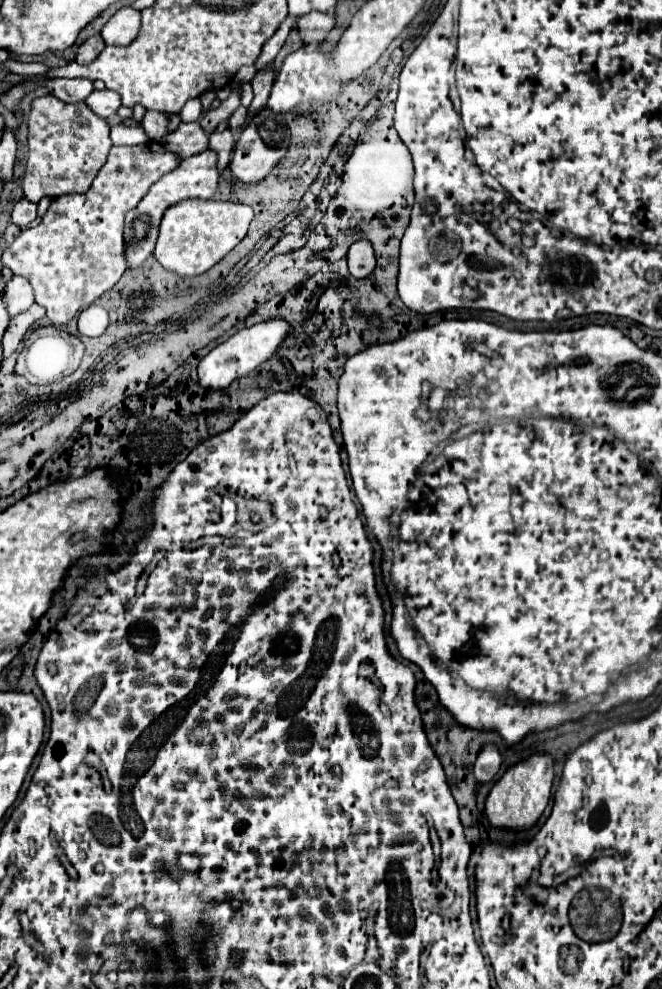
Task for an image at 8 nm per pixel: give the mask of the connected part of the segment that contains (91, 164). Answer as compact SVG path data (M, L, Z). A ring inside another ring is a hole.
M51 94L35 98L29 112L29 158L23 180L25 198L39 202L43 196L87 192L95 174L105 164L111 146L107 122L95 116L85 102L67 104Z

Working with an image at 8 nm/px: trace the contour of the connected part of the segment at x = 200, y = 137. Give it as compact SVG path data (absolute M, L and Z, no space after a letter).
M181 122L173 132L169 132L163 138L163 146L171 152L175 152L181 158L195 156L203 150L207 150L209 138L203 134L203 128L199 122Z

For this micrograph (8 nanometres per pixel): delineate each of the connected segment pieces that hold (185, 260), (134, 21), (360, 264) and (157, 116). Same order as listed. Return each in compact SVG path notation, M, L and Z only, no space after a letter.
M191 200L167 208L163 214L159 238L155 246L157 262L179 276L199 276L215 266L227 252L231 252L247 234L253 210L241 202L219 200Z
M133 8L117 10L101 30L105 46L127 46L139 34L141 14Z
M357 240L355 244L351 244L351 248L347 252L347 262L349 262L351 276L355 276L355 278L369 276L375 268L375 254L373 254L371 242Z
M145 112L141 126L147 130L151 140L161 140L169 132L169 118L163 112Z

